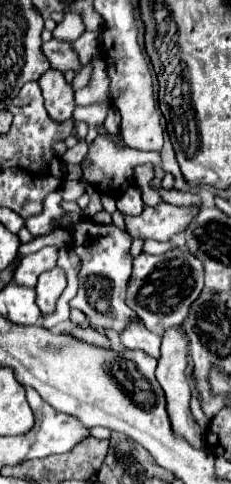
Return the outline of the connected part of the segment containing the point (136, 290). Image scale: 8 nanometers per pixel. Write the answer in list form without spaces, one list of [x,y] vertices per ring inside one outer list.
[[[175,247],[163,255],[145,255],[133,259],[133,273],[127,289],[127,305],[141,317],[151,333],[163,335],[165,329],[181,325],[191,303],[203,291],[203,265],[187,249]]]

